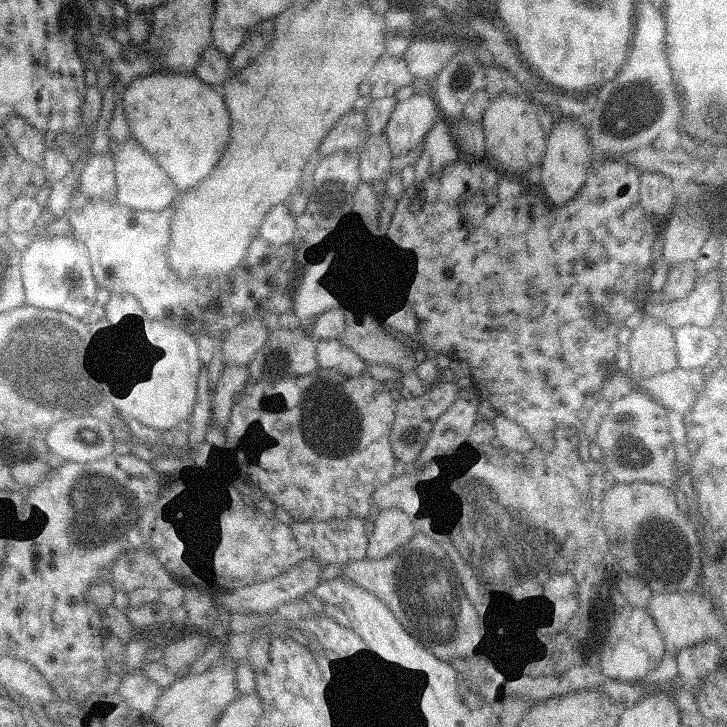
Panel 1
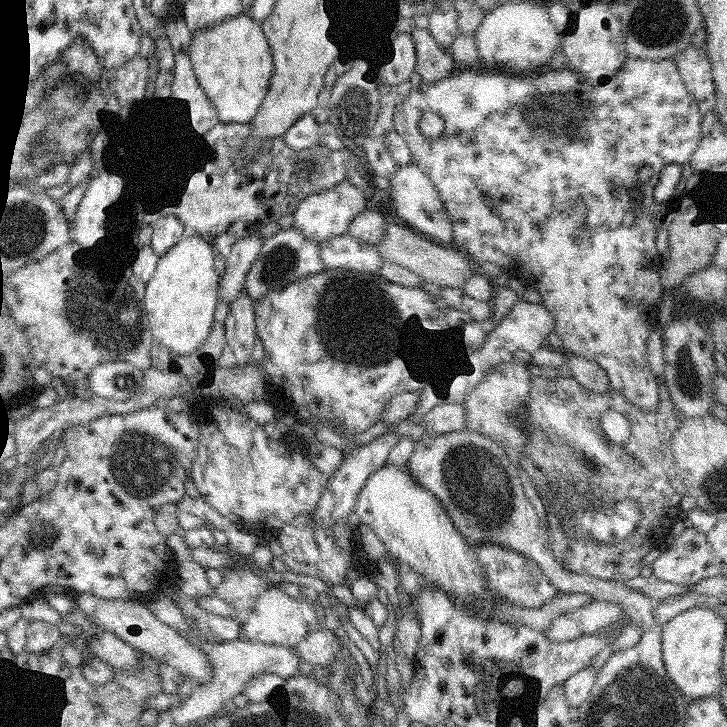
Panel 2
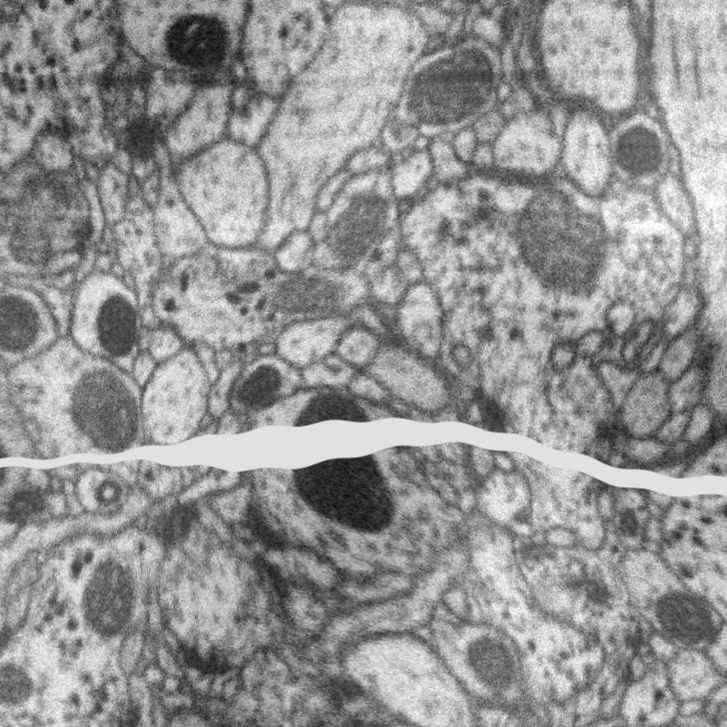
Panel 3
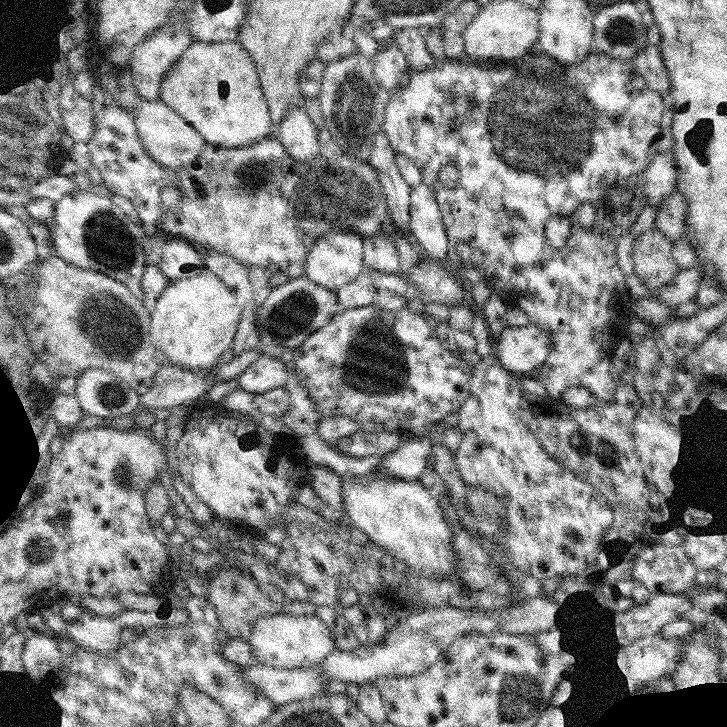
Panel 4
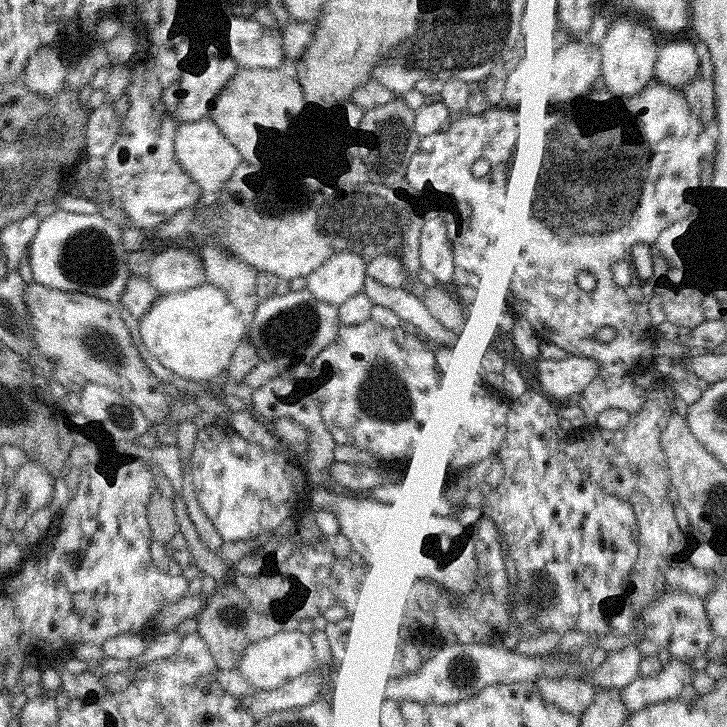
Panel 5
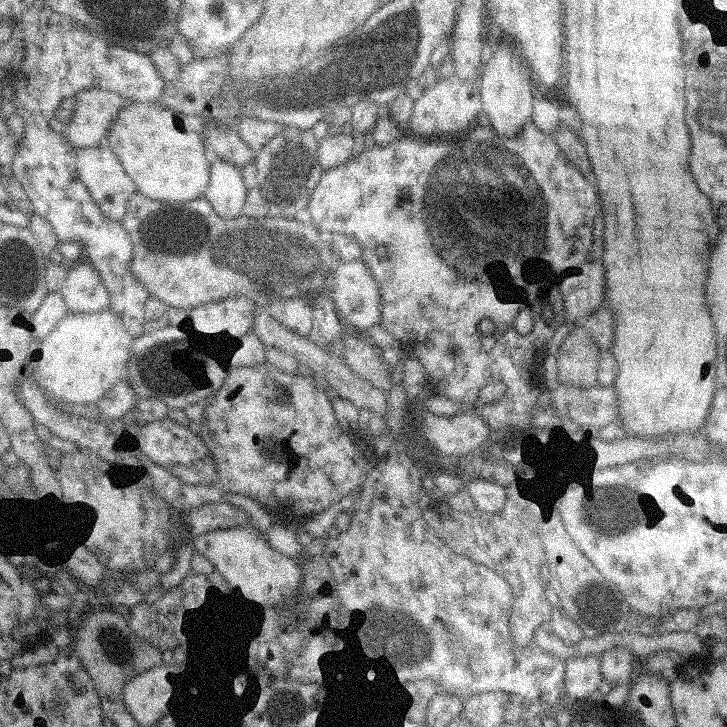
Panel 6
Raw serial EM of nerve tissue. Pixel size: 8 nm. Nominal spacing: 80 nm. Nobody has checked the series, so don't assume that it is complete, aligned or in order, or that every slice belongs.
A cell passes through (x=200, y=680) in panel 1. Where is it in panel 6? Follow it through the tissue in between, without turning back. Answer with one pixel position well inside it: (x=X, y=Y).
(x=150, y=697)

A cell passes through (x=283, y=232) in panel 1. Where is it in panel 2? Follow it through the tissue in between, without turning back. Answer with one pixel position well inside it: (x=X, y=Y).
(x=305, y=133)

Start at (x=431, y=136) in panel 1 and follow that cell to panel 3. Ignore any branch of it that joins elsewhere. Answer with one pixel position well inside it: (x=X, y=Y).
(x=448, y=168)

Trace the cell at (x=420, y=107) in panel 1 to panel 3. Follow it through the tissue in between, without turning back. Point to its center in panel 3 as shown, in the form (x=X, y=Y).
(x=409, y=175)

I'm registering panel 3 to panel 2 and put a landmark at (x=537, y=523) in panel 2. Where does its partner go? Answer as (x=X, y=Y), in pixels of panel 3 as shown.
(x=538, y=686)

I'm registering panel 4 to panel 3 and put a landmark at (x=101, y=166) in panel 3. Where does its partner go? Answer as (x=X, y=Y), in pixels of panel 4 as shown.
(x=67, y=96)

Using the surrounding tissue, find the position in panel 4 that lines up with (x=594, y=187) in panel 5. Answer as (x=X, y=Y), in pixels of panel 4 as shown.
(x=550, y=131)

